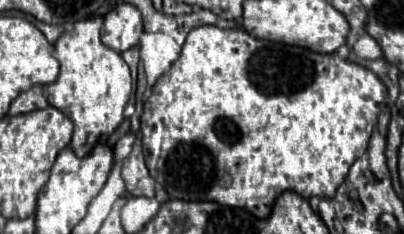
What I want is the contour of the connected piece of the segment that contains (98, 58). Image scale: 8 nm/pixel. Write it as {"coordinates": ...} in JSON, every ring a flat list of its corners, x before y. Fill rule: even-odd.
{"coordinates":[[92,16,92,18,76,22,70,32,64,32,56,40,54,58,60,62,60,74,56,82,44,86,44,96,48,104,62,110,74,122,74,136,70,146,78,158,90,154,96,142,104,142,120,126,120,122,124,120,124,106,128,104,130,90,132,90,132,76,130,76,128,64,122,60,122,56,116,50,102,44,100,28,102,28,102,16]]}

